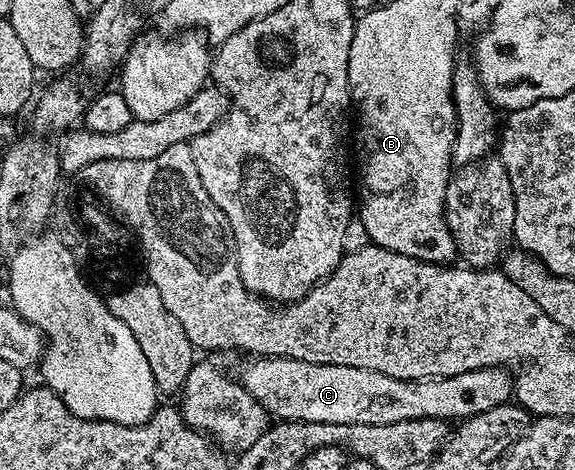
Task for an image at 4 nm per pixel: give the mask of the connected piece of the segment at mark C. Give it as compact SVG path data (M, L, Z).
M259 356L251 361L254 362L240 374L242 386L265 407L271 418L325 425L387 425L418 421L422 417L454 423L507 404L515 383L512 373L510 377L511 370L497 365L466 371L464 375L401 381L375 369L317 365L293 361L290 357Z

